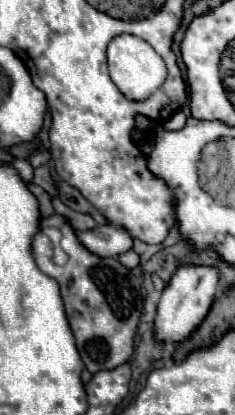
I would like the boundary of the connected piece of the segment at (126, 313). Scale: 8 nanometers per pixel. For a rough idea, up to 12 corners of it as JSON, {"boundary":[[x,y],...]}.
{"boundary":[[62,215],[60,285],[86,369],[126,363],[144,295],[118,257],[98,257]]}

